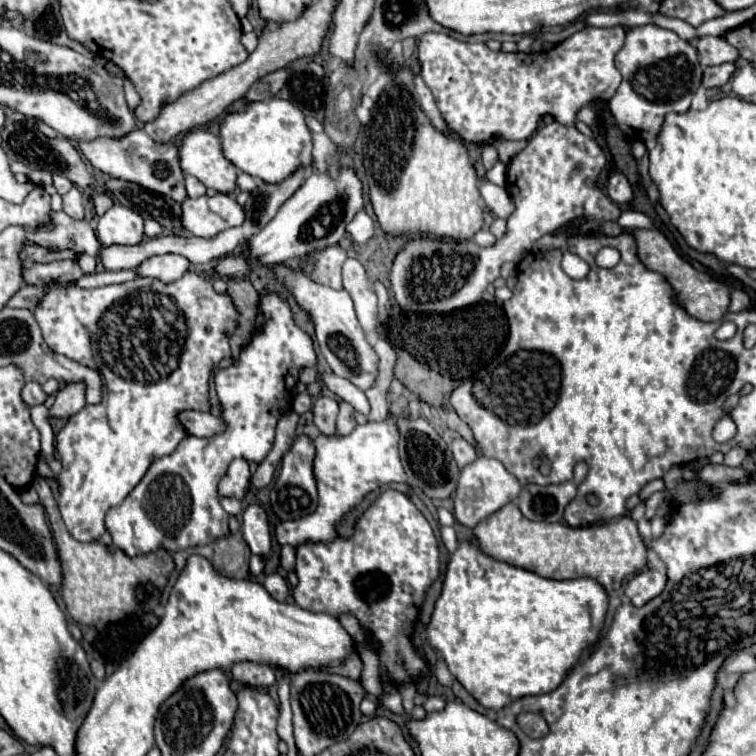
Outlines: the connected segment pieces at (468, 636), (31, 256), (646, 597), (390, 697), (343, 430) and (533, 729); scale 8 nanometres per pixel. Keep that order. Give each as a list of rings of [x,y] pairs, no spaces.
[[[462,542],[458,546],[458,550],[450,556],[448,562],[448,572],[446,572],[446,580],[444,580],[444,588],[442,588],[442,596],[436,602],[432,620],[426,628],[428,640],[434,648],[438,648],[450,668],[450,672],[456,676],[456,680],[484,706],[484,708],[492,708],[492,710],[500,710],[506,704],[510,704],[512,700],[518,700],[522,696],[534,696],[534,694],[546,694],[552,692],[560,686],[560,682],[564,680],[564,676],[574,668],[574,664],[580,660],[582,652],[586,648],[590,648],[590,644],[594,644],[598,640],[598,634],[604,626],[606,620],[606,612],[608,612],[608,594],[606,590],[600,586],[600,582],[596,582],[594,578],[576,578],[576,580],[548,580],[542,578],[534,572],[510,566],[506,562],[498,562],[486,554],[480,552],[478,546],[470,544],[470,542]]]
[[[26,242],[20,250],[22,262],[49,263],[58,260],[76,259],[77,255],[72,250],[51,251],[50,248],[38,246],[36,242]]]
[[[646,570],[636,574],[628,586],[626,586],[626,596],[632,600],[634,606],[644,606],[652,598],[656,598],[666,586],[666,574],[656,572],[656,570]]]
[[[398,692],[384,694],[382,704],[384,704],[386,708],[390,708],[394,714],[400,714],[400,716],[402,716],[402,712],[404,712],[404,708],[402,708],[402,698],[400,698],[400,694],[398,694]]]
[[[340,402],[340,414],[338,414],[338,422],[336,422],[336,434],[344,436],[344,434],[350,434],[354,428],[356,428],[354,408],[348,402]]]
[[[520,714],[518,724],[530,738],[542,738],[548,734],[548,724],[540,714]]]

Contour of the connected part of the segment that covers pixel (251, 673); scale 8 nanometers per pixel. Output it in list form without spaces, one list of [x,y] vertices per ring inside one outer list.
[[[254,662],[234,664],[232,678],[242,686],[250,686],[250,688],[270,688],[276,684],[276,672],[270,666],[262,666]]]

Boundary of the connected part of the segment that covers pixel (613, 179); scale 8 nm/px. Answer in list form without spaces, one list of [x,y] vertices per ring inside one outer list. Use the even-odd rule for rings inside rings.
[[[614,172],[610,176],[606,190],[608,190],[610,200],[614,200],[616,204],[626,204],[632,200],[632,188],[630,188],[630,184],[622,172]]]

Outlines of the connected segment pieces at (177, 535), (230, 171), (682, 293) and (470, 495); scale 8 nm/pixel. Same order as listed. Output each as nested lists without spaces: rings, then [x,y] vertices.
[[[266,292],[266,294],[260,294],[258,308],[264,316],[264,326],[256,330],[250,342],[240,350],[238,362],[214,374],[214,386],[216,386],[216,394],[218,394],[220,410],[222,410],[220,418],[224,420],[226,430],[210,438],[186,436],[172,454],[156,458],[152,462],[152,466],[148,468],[140,484],[126,496],[126,500],[120,506],[110,508],[106,512],[108,532],[114,544],[128,556],[144,556],[148,552],[156,552],[158,548],[164,548],[168,552],[178,552],[178,550],[210,544],[212,540],[218,540],[230,534],[228,530],[230,516],[222,508],[220,496],[216,492],[218,480],[224,476],[224,472],[228,470],[228,464],[234,458],[244,458],[256,464],[260,464],[266,458],[266,454],[270,452],[274,444],[278,418],[284,412],[292,410],[290,402],[294,400],[294,386],[298,384],[300,370],[316,368],[316,362],[318,362],[310,334],[294,324],[294,314],[292,314],[292,308],[288,308],[286,300],[282,300],[276,292]]]
[[[192,130],[180,148],[184,174],[196,176],[206,188],[232,194],[236,190],[238,168],[224,156],[218,136],[206,130]]]
[[[644,228],[644,230],[632,230],[632,236],[636,240],[636,254],[638,260],[652,272],[658,272],[666,278],[666,282],[672,286],[672,294],[678,306],[682,306],[692,318],[704,320],[704,322],[714,322],[720,320],[730,304],[730,286],[726,282],[720,282],[704,272],[698,272],[692,268],[686,260],[682,260],[676,250],[670,246],[666,236],[658,232],[656,228]]]
[[[478,456],[472,464],[466,464],[460,470],[456,498],[454,498],[454,516],[464,526],[476,526],[480,520],[488,518],[490,514],[500,510],[504,504],[518,498],[520,490],[522,490],[520,482],[516,480],[516,476],[512,476],[504,468],[504,464],[500,464],[500,460]]]

